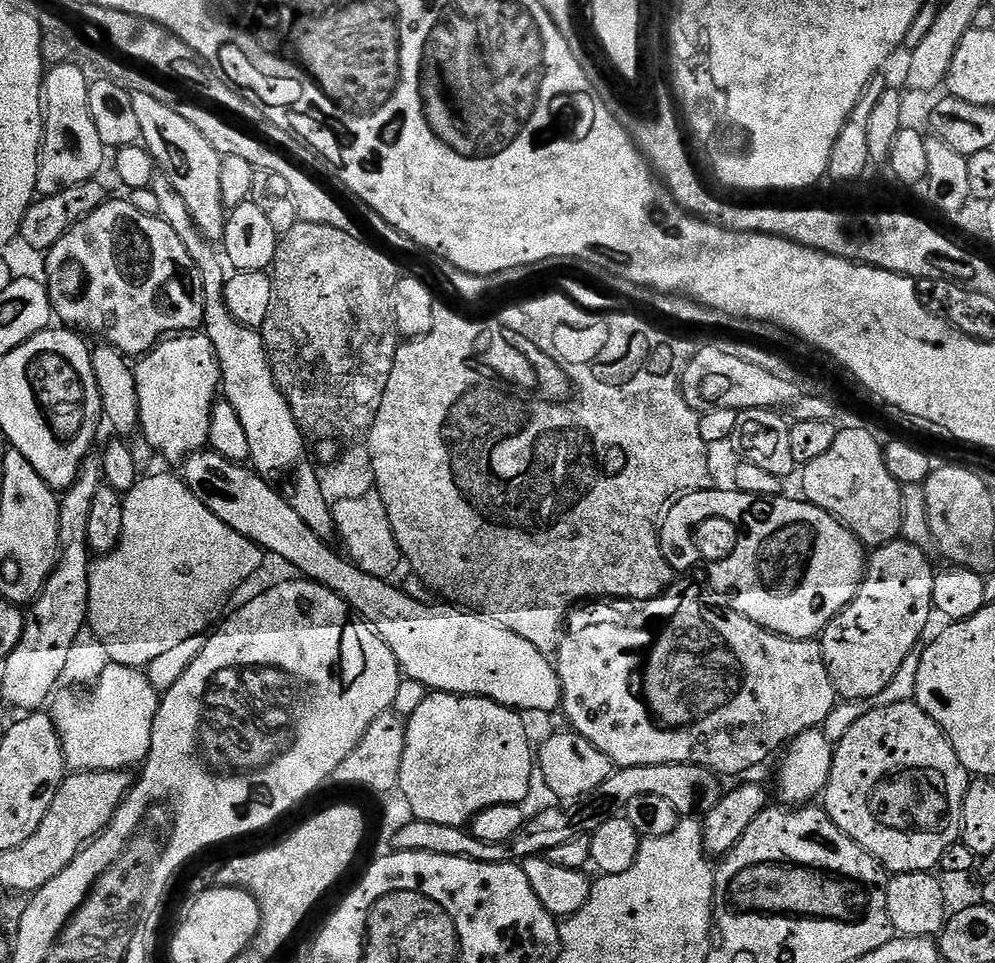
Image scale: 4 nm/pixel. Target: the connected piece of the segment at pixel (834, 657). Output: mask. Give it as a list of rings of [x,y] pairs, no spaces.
[[[904,538],[883,544],[867,557],[864,581],[860,584],[858,594],[825,626],[818,640],[824,652],[826,670],[836,687],[837,697],[844,699],[845,696],[848,700],[872,700],[875,696],[883,697],[898,670],[902,668],[903,662],[917,651],[921,643],[920,635],[927,630],[928,619],[934,616],[932,595],[935,577],[936,572],[928,561],[927,554],[918,545],[907,544]]]

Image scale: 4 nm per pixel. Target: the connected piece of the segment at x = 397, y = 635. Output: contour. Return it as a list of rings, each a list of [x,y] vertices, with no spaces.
[[[205,450],[202,452],[195,452],[194,455],[189,456],[187,460],[183,461],[182,479],[187,484],[196,497],[201,500],[208,509],[214,514],[218,514],[218,518],[222,518],[222,522],[226,522],[226,526],[230,526],[230,530],[234,530],[238,534],[242,534],[247,540],[253,540],[259,548],[264,549],[265,553],[271,554],[272,552],[276,556],[281,556],[286,563],[292,568],[297,568],[301,577],[313,580],[315,584],[320,584],[324,588],[329,588],[331,592],[336,596],[340,596],[345,600],[353,612],[364,621],[365,624],[370,625],[372,629],[378,634],[378,638],[382,638],[382,642],[386,642],[386,646],[390,646],[390,650],[394,654],[394,658],[400,663],[401,673],[407,679],[413,680],[414,682],[422,682],[422,686],[434,692],[453,692],[456,696],[485,696],[488,700],[498,702],[502,706],[507,708],[515,708],[521,713],[529,714],[528,712],[552,712],[557,711],[560,708],[560,695],[562,694],[562,686],[560,685],[560,679],[556,673],[555,663],[547,655],[540,651],[535,646],[534,642],[526,642],[526,638],[521,638],[520,635],[514,634],[514,630],[509,628],[503,628],[499,622],[495,619],[489,618],[487,615],[481,614],[475,610],[465,610],[460,606],[453,606],[448,602],[436,602],[440,604],[423,604],[420,600],[415,600],[408,592],[403,592],[400,588],[395,588],[394,585],[390,584],[387,579],[382,577],[375,577],[374,574],[368,574],[360,568],[356,563],[353,563],[347,555],[339,554],[335,552],[331,547],[333,546],[329,541],[318,538],[318,534],[314,534],[314,530],[310,530],[310,526],[306,526],[306,522],[302,522],[302,518],[298,518],[298,514],[294,514],[294,510],[290,505],[284,501],[283,495],[279,491],[276,492],[269,481],[263,480],[262,477],[256,472],[253,472],[251,467],[245,466],[244,464],[235,464],[232,460],[222,458],[216,452],[211,450]]]

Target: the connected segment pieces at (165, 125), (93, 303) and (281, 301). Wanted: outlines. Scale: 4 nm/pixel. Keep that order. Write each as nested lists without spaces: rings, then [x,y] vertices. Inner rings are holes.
[[[139,90],[131,93],[134,115],[142,133],[143,147],[156,161],[159,171],[182,194],[186,210],[190,210],[192,221],[209,242],[224,239],[226,209],[222,202],[222,159],[221,153],[206,140],[197,126],[183,117],[179,107],[171,108],[168,102],[151,97]]]
[[[122,198],[122,200],[105,199],[104,204],[98,206],[98,210],[94,210],[94,214],[79,220],[54,247],[48,249],[43,260],[45,276],[43,276],[43,279],[46,281],[48,297],[52,303],[55,319],[61,325],[83,330],[85,333],[93,332],[94,335],[100,336],[96,338],[99,338],[105,344],[114,345],[118,351],[129,358],[139,358],[145,352],[149,352],[150,349],[156,347],[161,340],[171,337],[173,334],[195,333],[203,325],[204,295],[202,294],[200,271],[194,266],[186,246],[182,246],[182,238],[178,238],[178,234],[174,234],[174,230],[170,230],[170,226],[166,221],[160,219],[159,216],[151,216],[143,213],[142,210],[136,209],[128,198]]]
[[[303,222],[283,233],[270,269],[272,309],[262,329],[272,374],[300,431],[336,442],[355,441],[355,436],[363,437],[372,429],[382,394],[386,394],[386,382],[390,382],[390,370],[394,370],[396,350],[402,343],[396,328],[396,283],[402,271],[386,253],[358,237],[346,230]]]

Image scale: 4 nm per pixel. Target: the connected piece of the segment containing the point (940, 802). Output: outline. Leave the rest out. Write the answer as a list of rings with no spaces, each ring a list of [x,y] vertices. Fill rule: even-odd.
[[[904,701],[901,704],[885,703],[883,707],[870,709],[865,716],[858,717],[845,732],[843,729],[832,753],[832,769],[828,784],[822,793],[822,807],[838,826],[838,830],[842,830],[842,834],[846,834],[858,846],[862,846],[862,850],[866,850],[866,854],[870,854],[889,873],[932,872],[939,865],[942,854],[946,854],[946,850],[950,850],[950,846],[960,840],[962,806],[970,783],[970,774],[962,766],[958,754],[954,754],[954,746],[950,746],[938,722],[934,722],[934,718],[926,714],[926,710],[922,710],[913,701]]]

